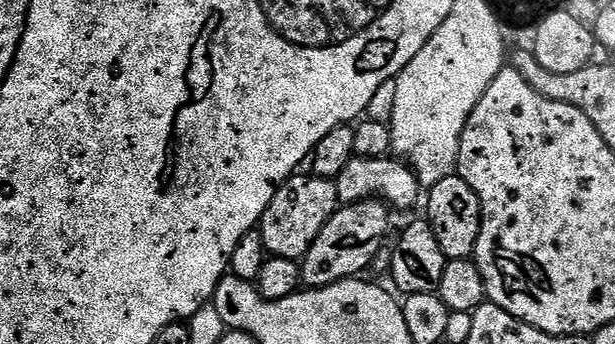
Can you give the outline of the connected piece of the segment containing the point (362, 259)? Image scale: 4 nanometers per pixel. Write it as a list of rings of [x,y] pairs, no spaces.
[[[373,198],[362,199],[359,203],[340,206],[329,217],[325,229],[317,233],[317,241],[301,260],[301,283],[304,288],[328,287],[342,279],[353,279],[364,274],[363,270],[375,259],[383,238],[391,223],[387,220],[388,204]]]

